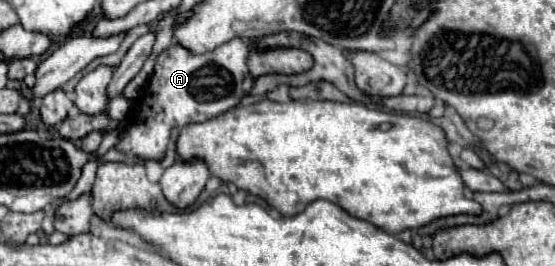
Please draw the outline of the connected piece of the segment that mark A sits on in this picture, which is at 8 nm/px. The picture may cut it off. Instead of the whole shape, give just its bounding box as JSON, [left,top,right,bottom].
[117,37,255,159]

